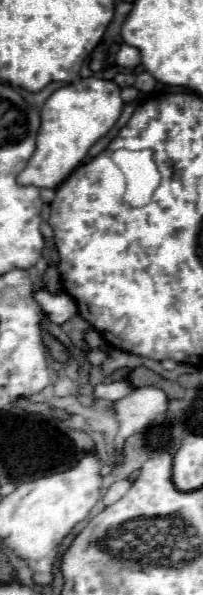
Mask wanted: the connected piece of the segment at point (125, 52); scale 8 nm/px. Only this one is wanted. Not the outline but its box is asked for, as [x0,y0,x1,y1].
[117,46,141,70]

